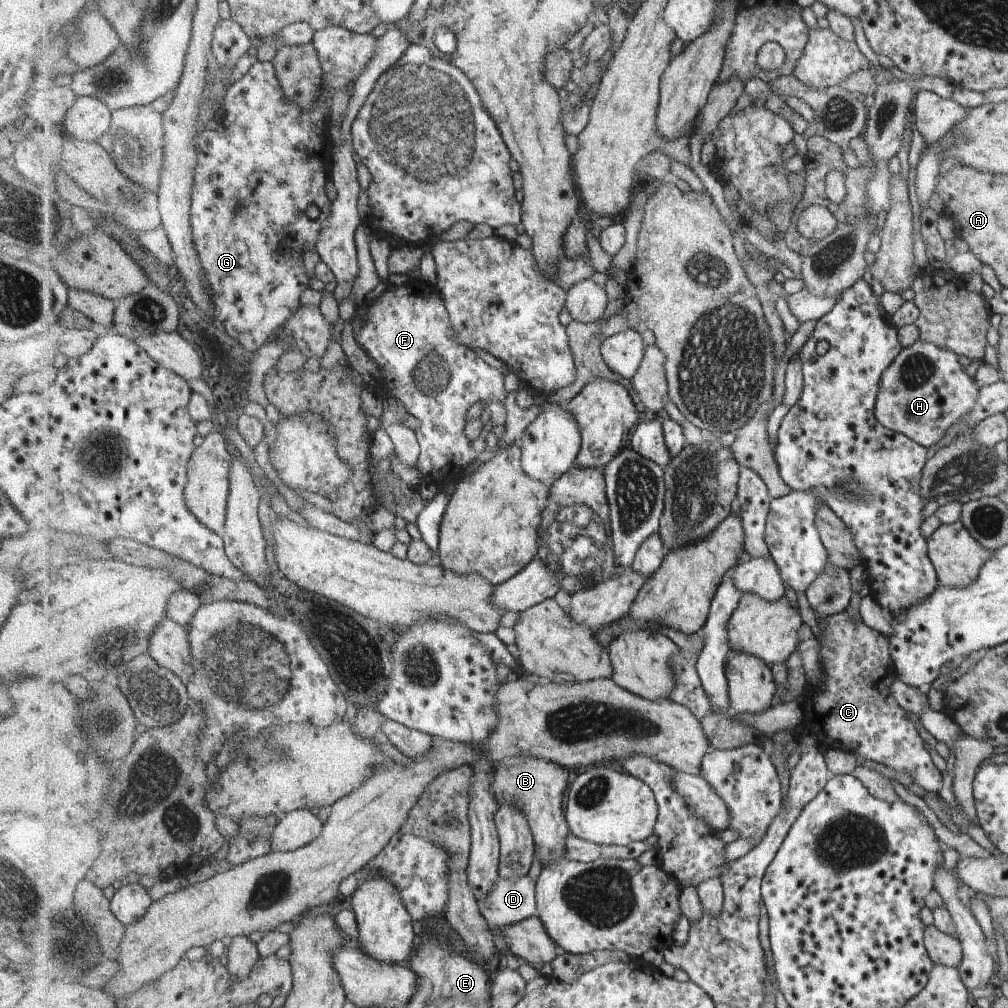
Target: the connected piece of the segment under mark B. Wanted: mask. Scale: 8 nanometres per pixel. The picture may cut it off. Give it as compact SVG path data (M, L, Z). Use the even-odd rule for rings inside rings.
M506 758L493 770L495 799L503 803L515 803L526 815L536 842L536 854L545 868L552 860L565 857L570 826L563 812L563 796L569 786L569 770L543 759Z

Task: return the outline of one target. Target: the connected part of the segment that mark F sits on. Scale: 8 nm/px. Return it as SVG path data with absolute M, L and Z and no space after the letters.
M423 280L409 281L383 292L366 312L365 324L355 340L379 368L380 377L391 390L392 397L420 421L419 429L415 430L420 442L420 457L416 466L424 480L430 476L438 481L442 480L439 470L446 470L445 466L451 466L451 470L459 474L463 466L477 458L478 454L471 448L471 442L465 436L467 412L473 404L481 400L485 401L484 410L503 404L507 398L505 378L497 368L489 366L475 351L463 347L458 341L448 308L436 285L431 286Z

